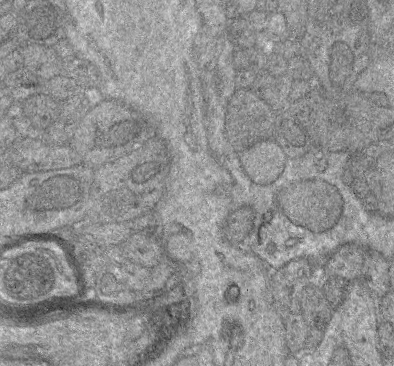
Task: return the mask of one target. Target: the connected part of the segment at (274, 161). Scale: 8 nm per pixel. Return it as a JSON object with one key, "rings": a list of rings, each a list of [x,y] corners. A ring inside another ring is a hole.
{"rings":[[[274,139],[258,141],[238,155],[245,173],[259,185],[274,182],[282,173],[287,159]]]}

